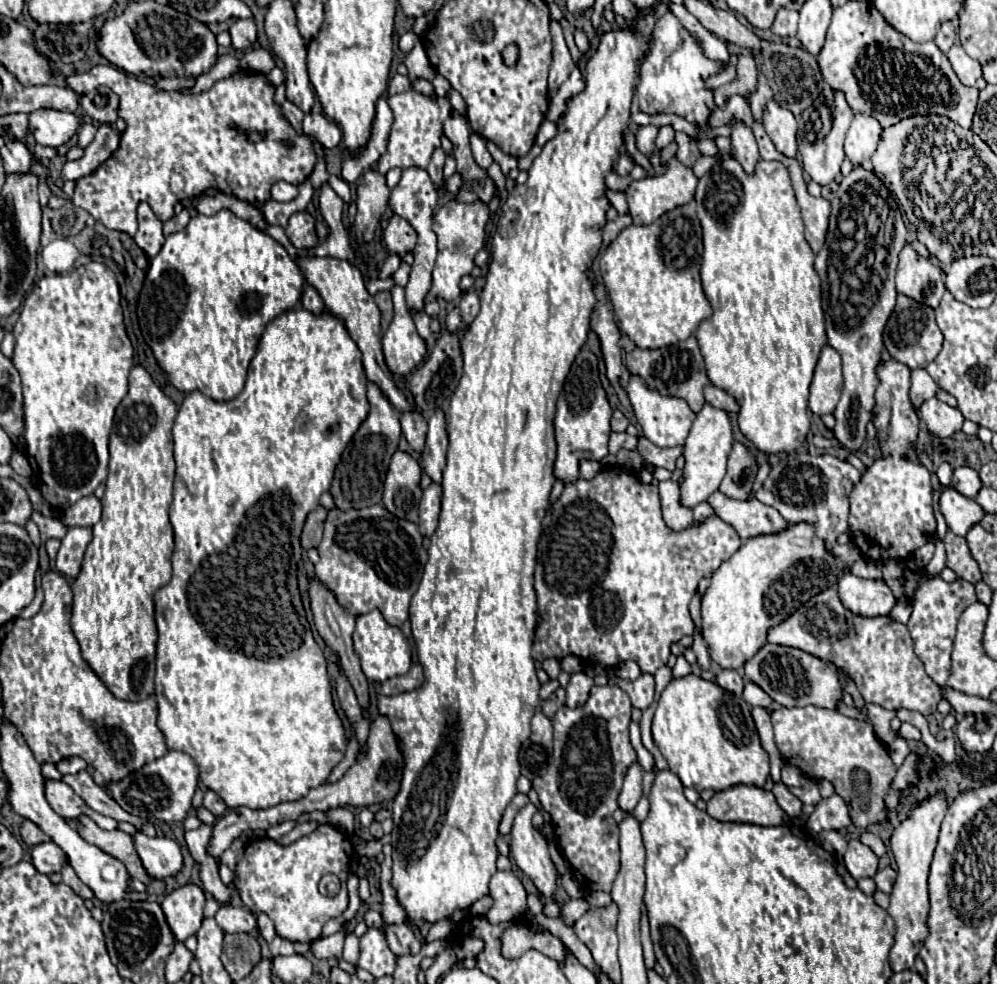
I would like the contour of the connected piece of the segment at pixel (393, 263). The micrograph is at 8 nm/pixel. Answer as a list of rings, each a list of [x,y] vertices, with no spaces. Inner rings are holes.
[[[389,255],[381,268],[379,278],[385,279],[391,276],[399,268],[400,264],[401,259],[397,255]]]

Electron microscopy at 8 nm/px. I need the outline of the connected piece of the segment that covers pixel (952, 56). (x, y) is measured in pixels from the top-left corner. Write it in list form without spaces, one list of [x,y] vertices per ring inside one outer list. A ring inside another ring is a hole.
[[[953,45],[949,51],[947,51],[947,57],[953,65],[953,71],[957,73],[959,81],[967,87],[975,87],[977,79],[981,77],[981,65],[977,61],[973,61],[965,49],[961,45]]]

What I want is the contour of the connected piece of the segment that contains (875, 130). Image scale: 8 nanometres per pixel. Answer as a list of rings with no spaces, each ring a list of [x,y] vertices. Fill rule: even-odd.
[[[857,113],[853,117],[853,123],[845,137],[845,155],[851,159],[851,163],[857,165],[871,159],[881,139],[881,131],[883,129],[875,117],[863,113]]]

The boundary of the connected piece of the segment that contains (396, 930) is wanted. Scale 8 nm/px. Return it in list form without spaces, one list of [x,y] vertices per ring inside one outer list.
[[[391,925],[385,928],[389,948],[397,956],[413,955],[421,949],[421,939],[409,925]]]

